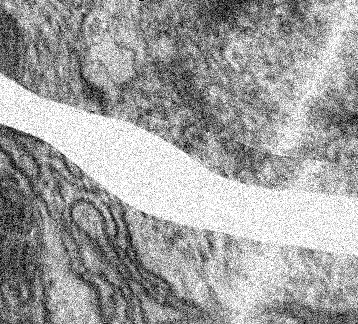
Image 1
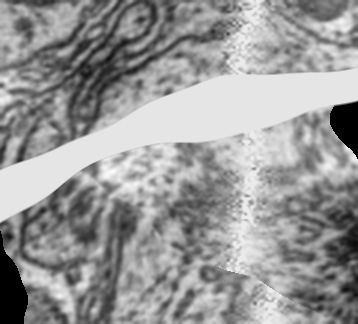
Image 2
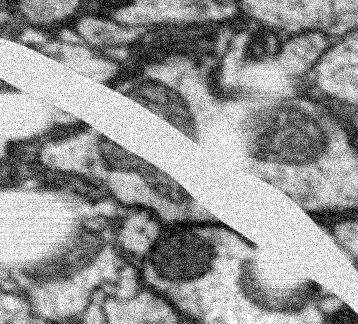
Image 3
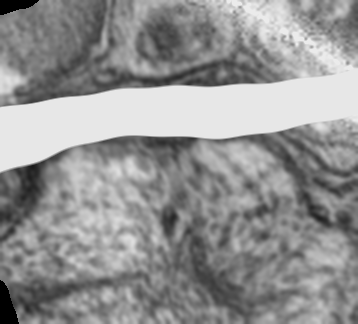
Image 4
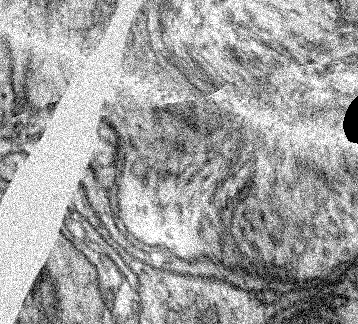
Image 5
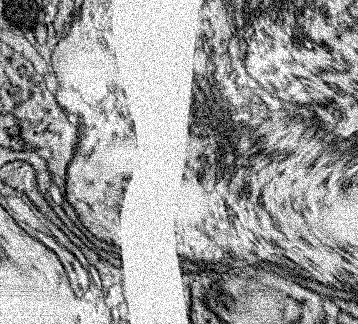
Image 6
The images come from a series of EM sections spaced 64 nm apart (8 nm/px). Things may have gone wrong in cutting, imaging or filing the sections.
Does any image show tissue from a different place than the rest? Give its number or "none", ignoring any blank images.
3

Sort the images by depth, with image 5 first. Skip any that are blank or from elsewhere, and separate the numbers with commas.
5, 4, 6, 1, 2

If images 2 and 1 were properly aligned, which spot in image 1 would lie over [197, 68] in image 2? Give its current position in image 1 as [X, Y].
[125, 104]

